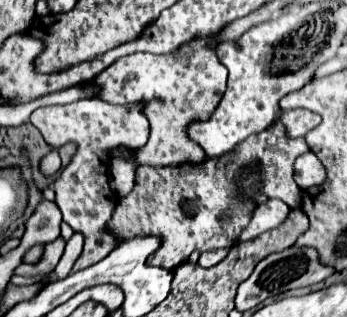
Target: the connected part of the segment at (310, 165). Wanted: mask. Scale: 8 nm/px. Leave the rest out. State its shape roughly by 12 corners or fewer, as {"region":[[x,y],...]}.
{"region":[[312,154],[294,164],[294,182],[308,190],[322,184],[326,170]]}

